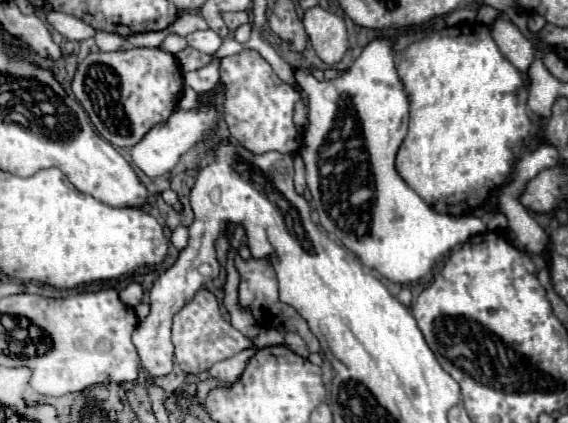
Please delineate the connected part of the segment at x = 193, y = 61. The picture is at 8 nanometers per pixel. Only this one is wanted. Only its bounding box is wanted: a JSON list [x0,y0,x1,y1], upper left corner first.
[178,47,214,73]

